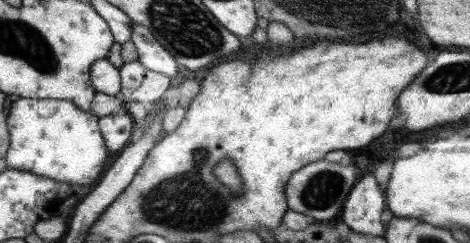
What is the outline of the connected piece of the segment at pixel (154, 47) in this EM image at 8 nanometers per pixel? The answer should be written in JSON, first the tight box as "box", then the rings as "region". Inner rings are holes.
{"box":[129,23,182,81],"region":[[[132,23],[129,40],[135,46],[137,61],[143,67],[155,71],[155,73],[161,73],[161,75],[170,77],[171,80],[175,81],[175,75],[182,69],[171,57],[171,54],[167,53],[167,50],[155,41],[154,35],[149,30]]]}

